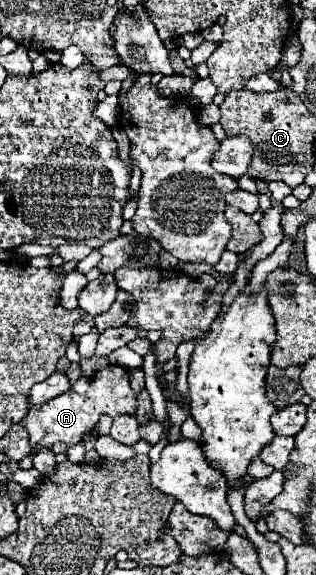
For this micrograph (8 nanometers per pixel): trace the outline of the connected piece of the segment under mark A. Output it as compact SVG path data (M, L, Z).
M109 364L93 376L91 386L85 394L77 394L75 390L69 390L49 402L45 402L37 410L29 410L29 414L23 418L21 424L29 430L29 438L31 438L33 448L37 448L37 446L49 448L57 442L73 446L73 444L81 442L83 436L97 426L97 422L103 414L107 414L111 418L121 416L121 414L133 416L135 408L137 408L137 398L129 386L129 370Z

